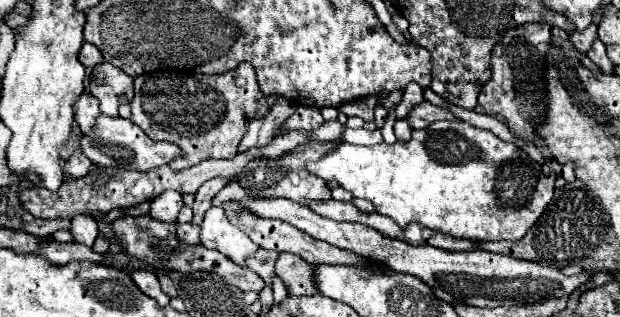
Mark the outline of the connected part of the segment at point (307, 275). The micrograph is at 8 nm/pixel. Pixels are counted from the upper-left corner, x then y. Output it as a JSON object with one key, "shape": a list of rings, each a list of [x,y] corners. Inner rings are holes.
{"shape":[[[280,253],[276,261],[276,275],[284,281],[288,295],[316,295],[316,273],[314,265],[308,265],[302,257],[296,257],[292,253]]]}

